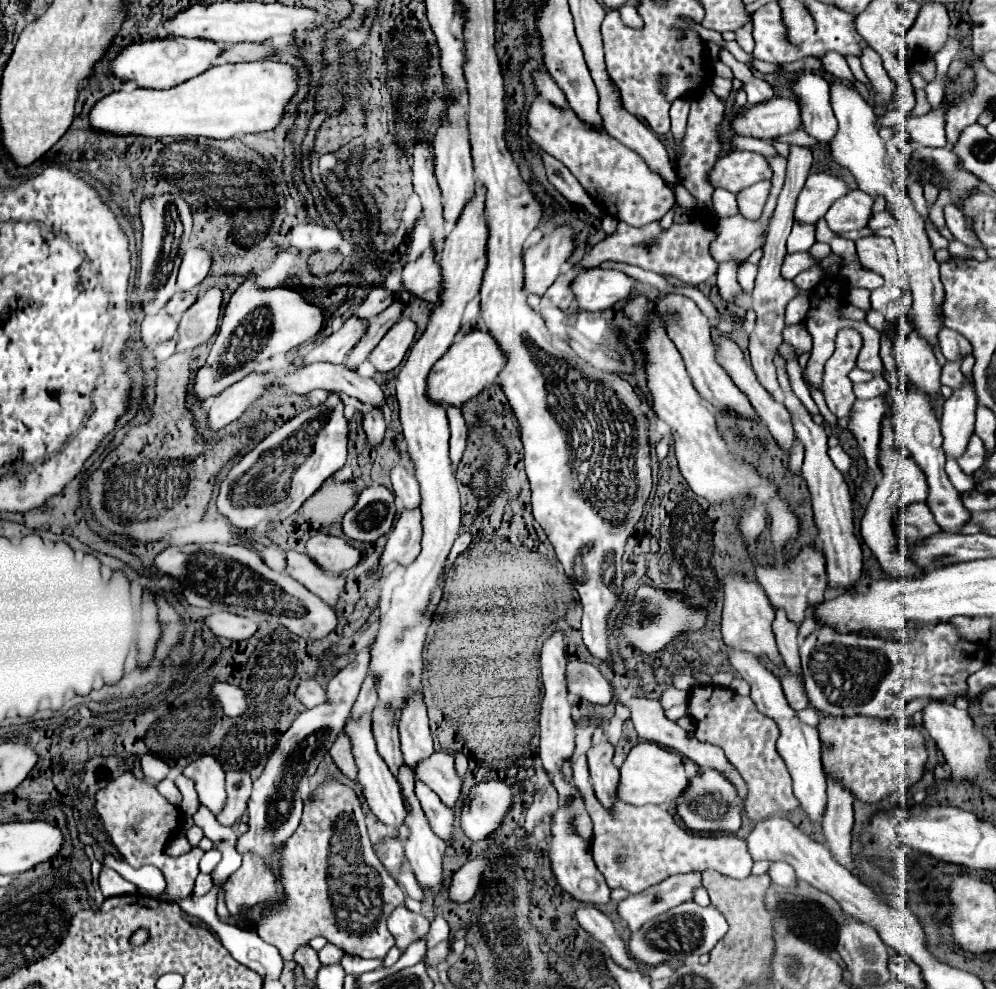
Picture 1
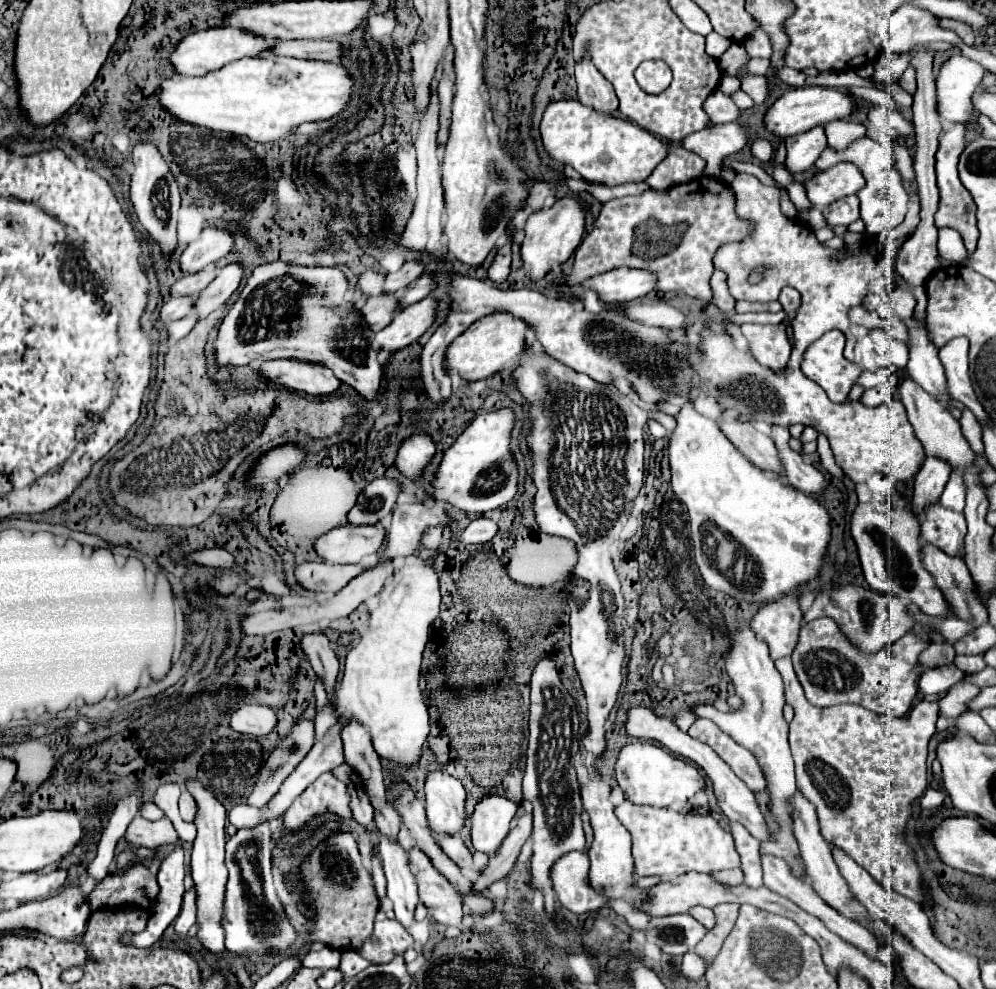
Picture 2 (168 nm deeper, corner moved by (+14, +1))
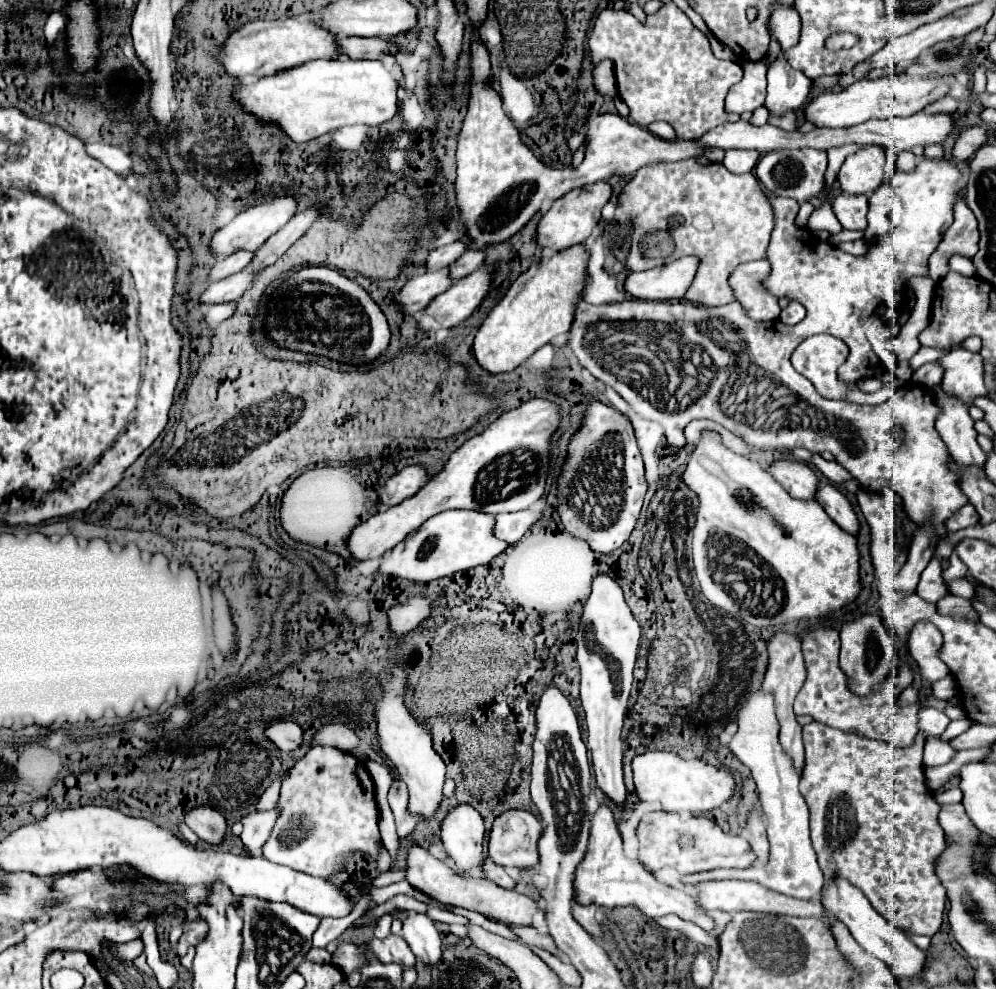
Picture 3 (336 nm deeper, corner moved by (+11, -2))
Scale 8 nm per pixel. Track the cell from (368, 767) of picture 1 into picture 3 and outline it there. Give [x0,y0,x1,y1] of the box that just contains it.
[403,912,441,964]

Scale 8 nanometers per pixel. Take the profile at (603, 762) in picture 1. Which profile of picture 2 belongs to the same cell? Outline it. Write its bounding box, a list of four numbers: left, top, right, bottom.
[582,767,650,903]

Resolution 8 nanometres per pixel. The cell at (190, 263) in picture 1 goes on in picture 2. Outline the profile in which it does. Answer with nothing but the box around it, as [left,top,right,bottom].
[180,227,234,273]

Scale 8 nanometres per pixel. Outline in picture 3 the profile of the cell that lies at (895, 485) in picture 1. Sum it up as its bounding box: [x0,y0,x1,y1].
[935,594,979,622]

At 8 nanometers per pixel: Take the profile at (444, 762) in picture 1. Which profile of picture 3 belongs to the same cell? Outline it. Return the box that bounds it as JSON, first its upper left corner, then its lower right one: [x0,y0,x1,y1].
[441,804,485,872]

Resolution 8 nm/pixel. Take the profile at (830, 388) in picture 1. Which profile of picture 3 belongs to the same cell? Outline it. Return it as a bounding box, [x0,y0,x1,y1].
[793,336,893,406]

